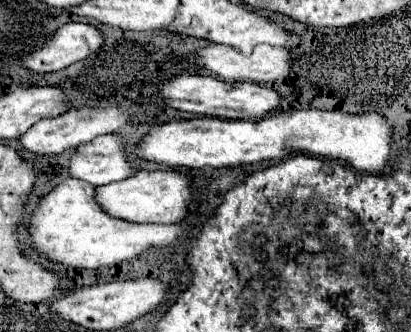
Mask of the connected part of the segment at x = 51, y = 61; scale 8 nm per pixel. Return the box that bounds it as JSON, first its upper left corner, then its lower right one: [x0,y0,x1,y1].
[21,23,105,73]

